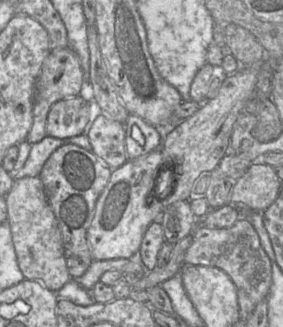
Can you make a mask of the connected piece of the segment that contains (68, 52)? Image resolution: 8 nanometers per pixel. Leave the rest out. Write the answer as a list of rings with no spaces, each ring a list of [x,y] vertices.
[[[69,46],[51,50],[45,58],[36,79],[33,92],[33,123],[26,140],[33,144],[41,141],[46,133],[47,116],[54,103],[85,93],[84,73],[77,53]]]

